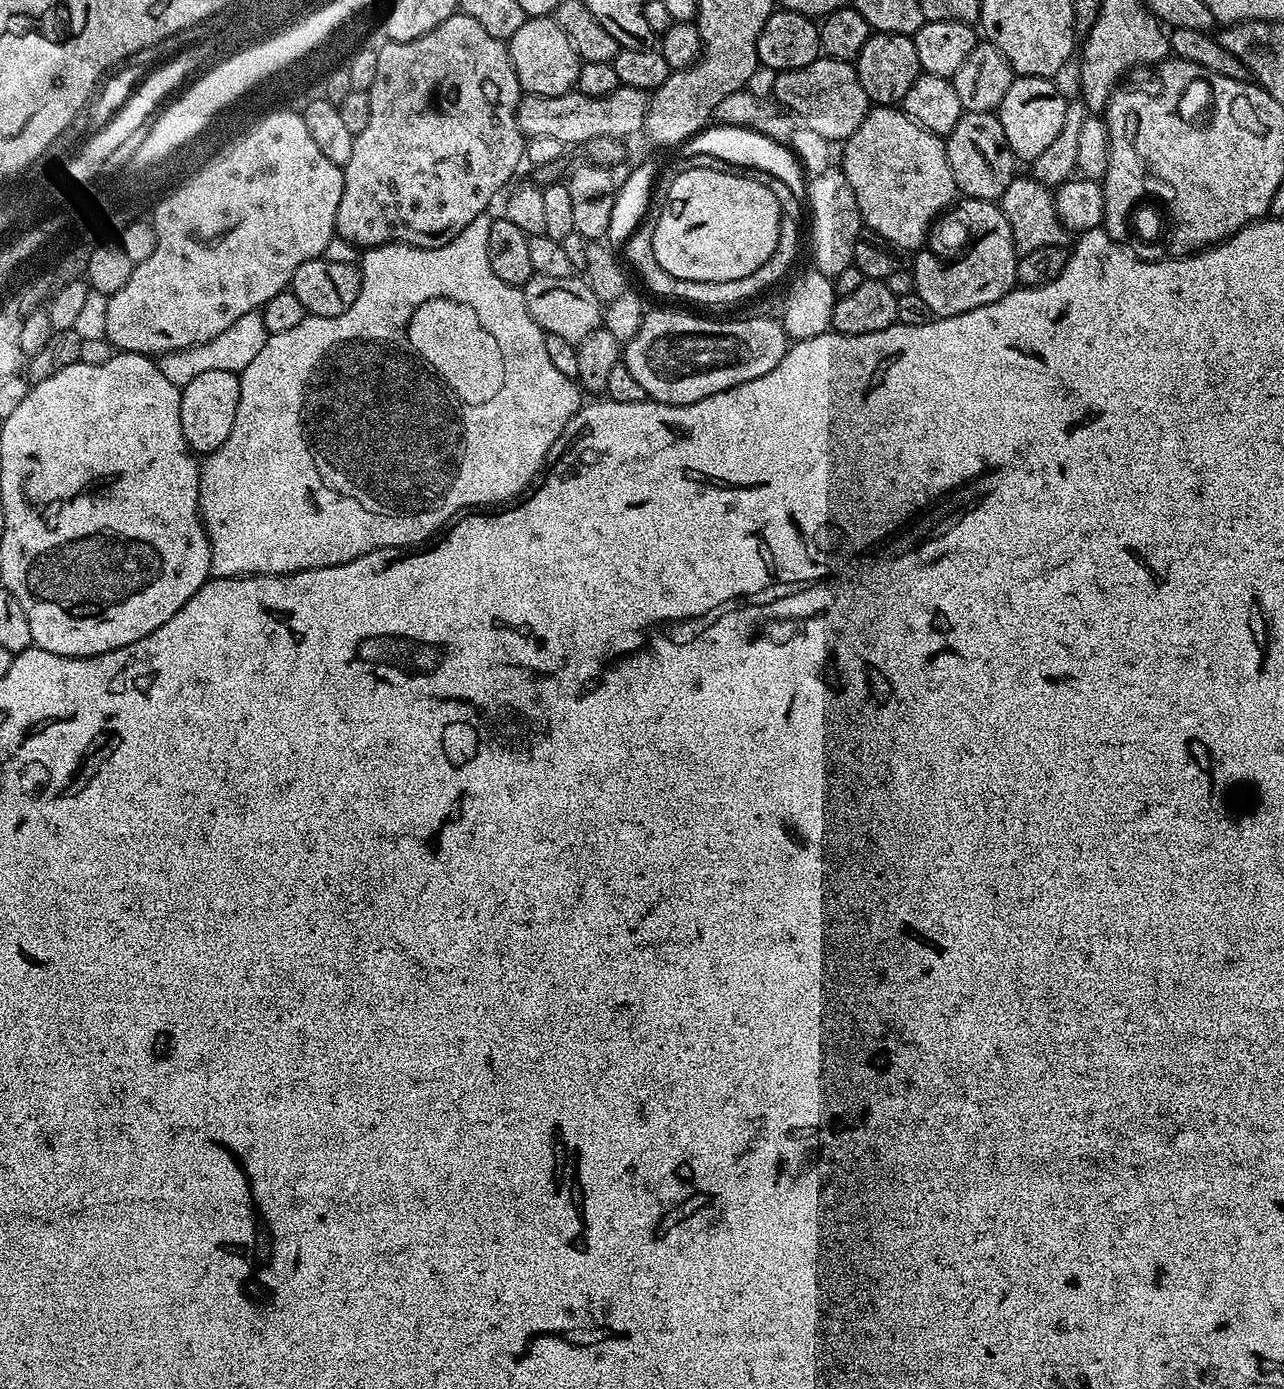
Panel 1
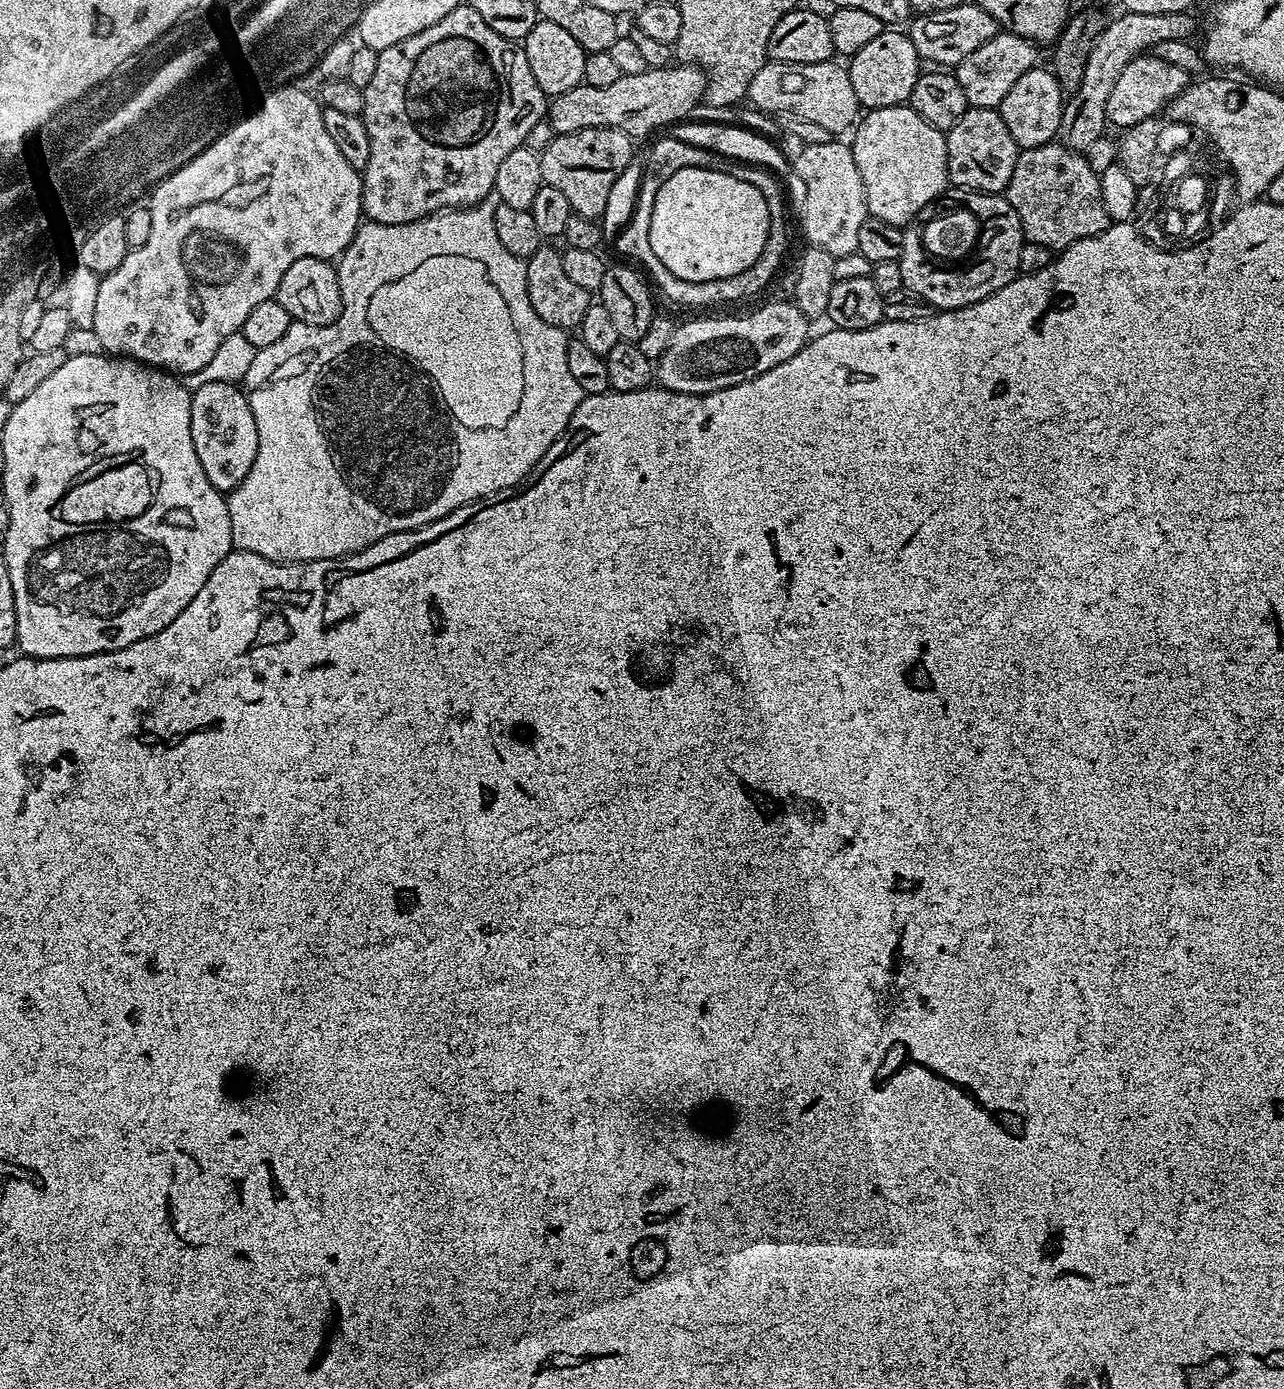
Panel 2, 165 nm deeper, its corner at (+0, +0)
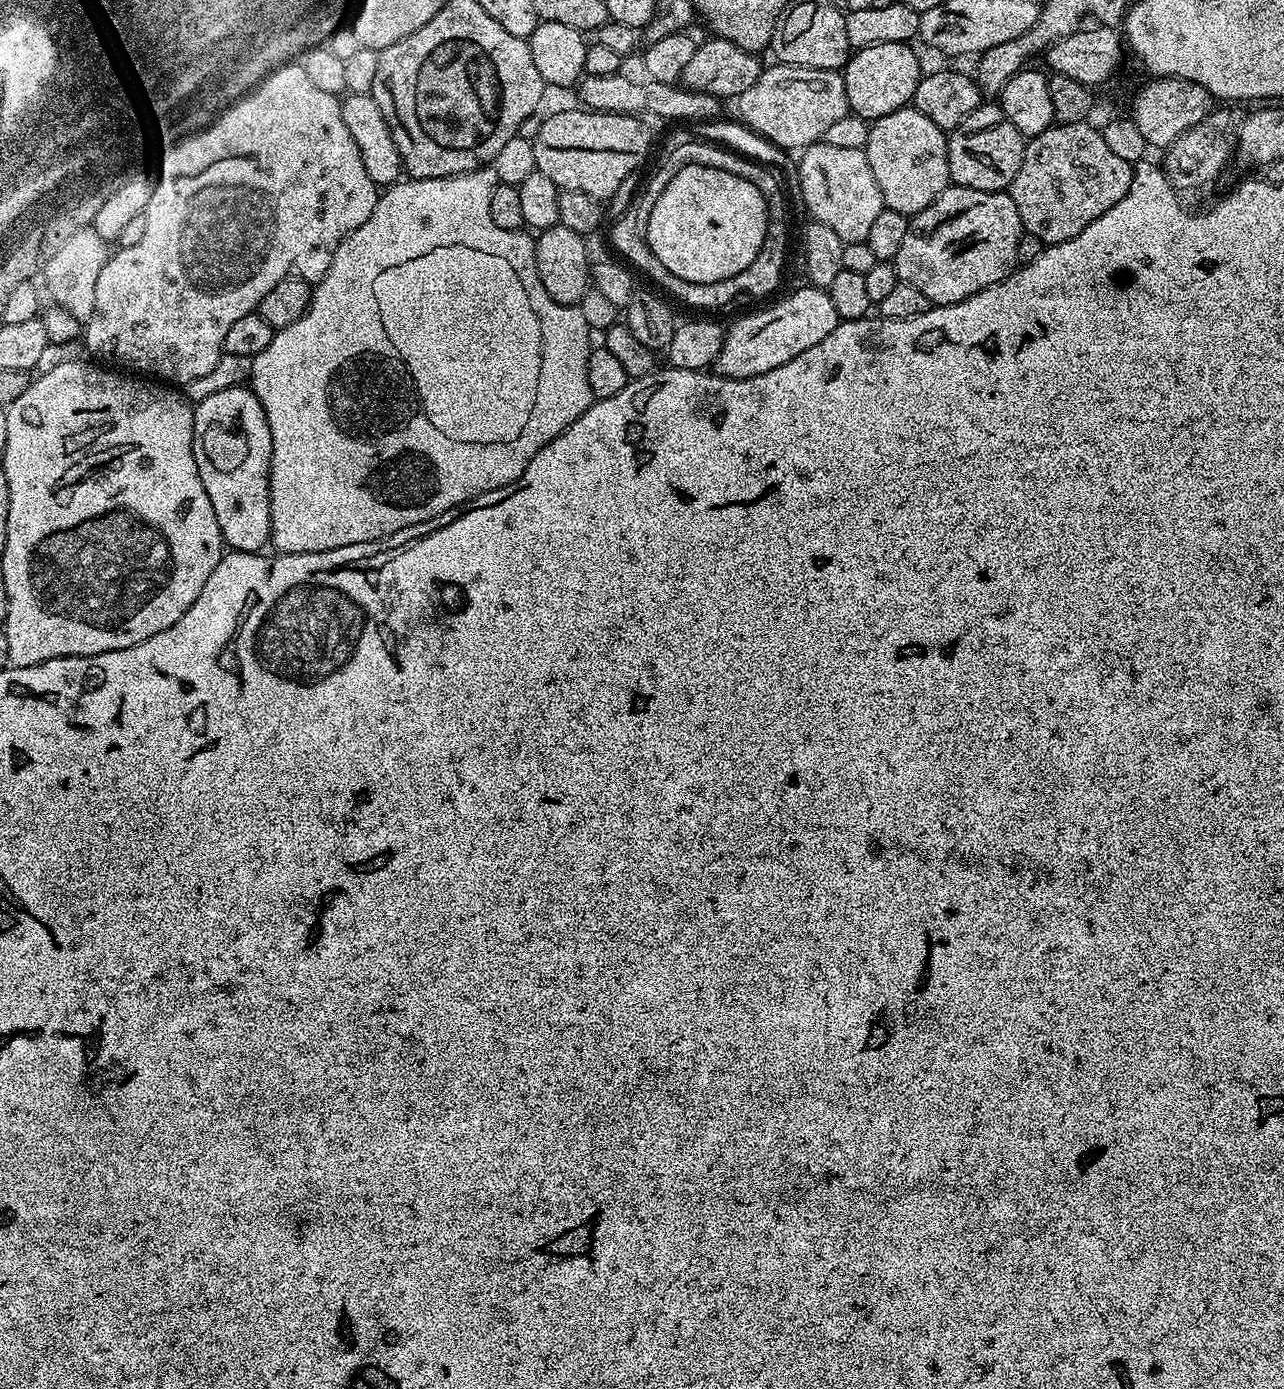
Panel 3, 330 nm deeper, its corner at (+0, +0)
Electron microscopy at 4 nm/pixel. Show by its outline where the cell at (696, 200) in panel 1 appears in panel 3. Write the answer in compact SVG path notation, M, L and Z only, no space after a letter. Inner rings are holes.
M691 164L670 178L670 186L666 186L658 202L654 202L648 223L648 245L650 250L654 250L658 262L670 270L670 274L686 282L722 282L722 278L734 278L734 274L742 274L742 270L746 270L750 262L758 258L758 250L762 250L767 229L768 203L758 186L726 170Z

